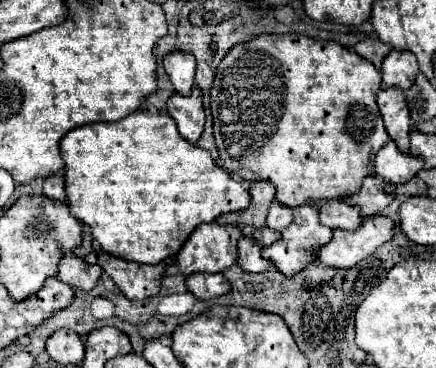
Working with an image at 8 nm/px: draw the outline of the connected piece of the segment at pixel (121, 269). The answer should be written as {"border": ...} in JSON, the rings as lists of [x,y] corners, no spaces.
{"border":[[[94,251],[94,263],[98,263],[116,283],[116,287],[130,299],[142,301],[160,291],[160,281],[164,277],[166,263],[140,265],[112,257],[104,251]]]}

